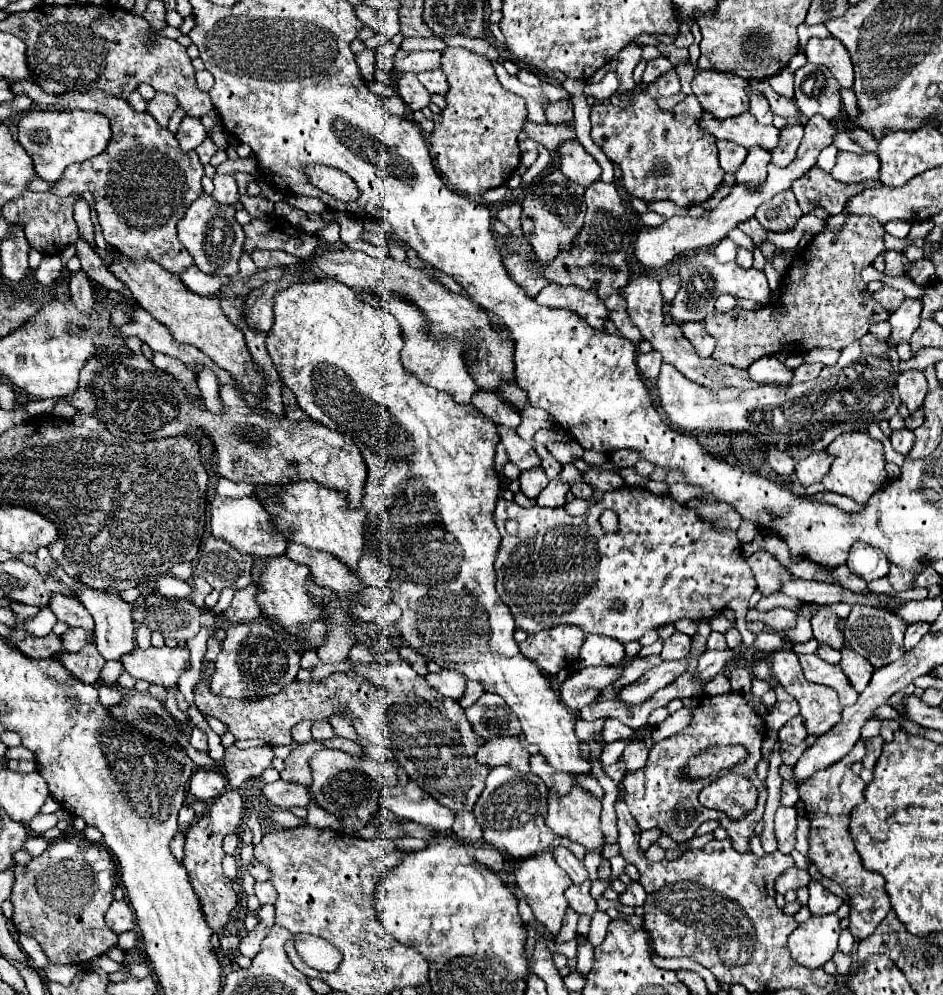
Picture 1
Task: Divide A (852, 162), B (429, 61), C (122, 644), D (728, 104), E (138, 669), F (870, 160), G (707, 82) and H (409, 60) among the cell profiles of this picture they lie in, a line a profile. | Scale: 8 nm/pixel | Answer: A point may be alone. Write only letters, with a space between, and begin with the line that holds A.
A F
B H
C
D G
E

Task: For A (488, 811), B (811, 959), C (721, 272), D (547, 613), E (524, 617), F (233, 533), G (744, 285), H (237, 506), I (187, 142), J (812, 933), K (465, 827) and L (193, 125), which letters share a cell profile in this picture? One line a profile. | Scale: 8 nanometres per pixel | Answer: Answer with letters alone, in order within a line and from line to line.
A
B J
C G
D E
F H
I L
K

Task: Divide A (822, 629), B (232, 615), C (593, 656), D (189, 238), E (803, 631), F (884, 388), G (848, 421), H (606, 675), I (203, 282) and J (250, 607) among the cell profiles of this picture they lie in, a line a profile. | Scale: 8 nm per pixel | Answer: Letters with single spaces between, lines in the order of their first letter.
A
B J
C
D
E
F G
H
I

